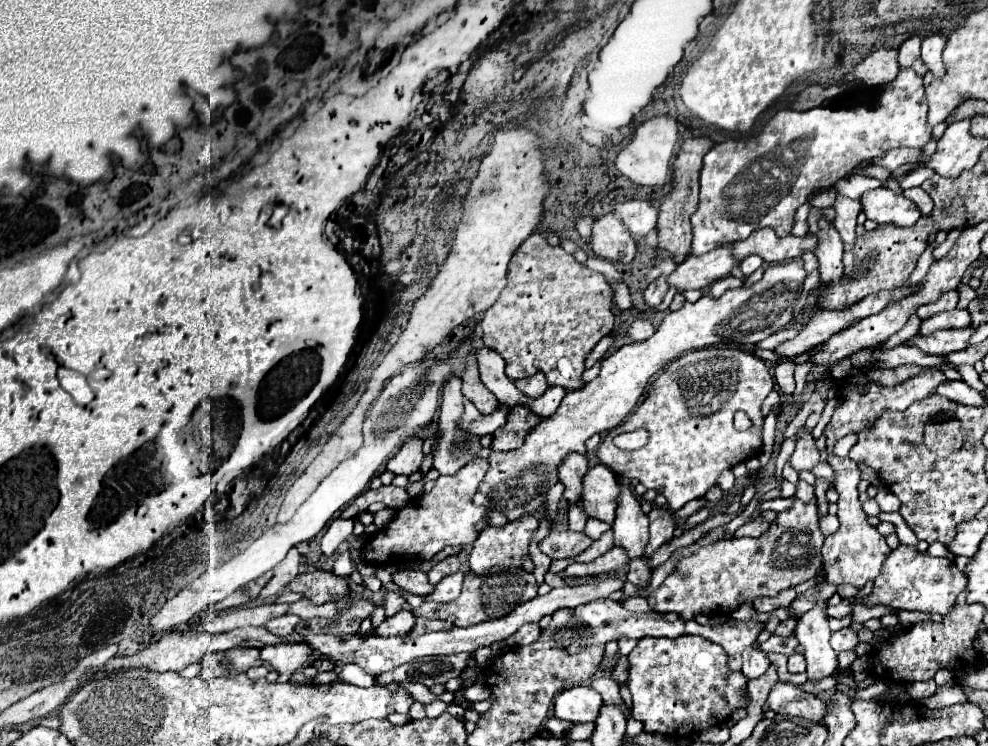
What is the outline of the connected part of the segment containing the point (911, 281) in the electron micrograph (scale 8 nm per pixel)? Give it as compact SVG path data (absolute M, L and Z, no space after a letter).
M934 241L926 248L926 250L922 253L922 255L918 259L914 272L902 287L904 286L910 287L916 285L921 282L924 276L926 276L932 262L934 262L932 252L937 247L937 245L938 244Z

